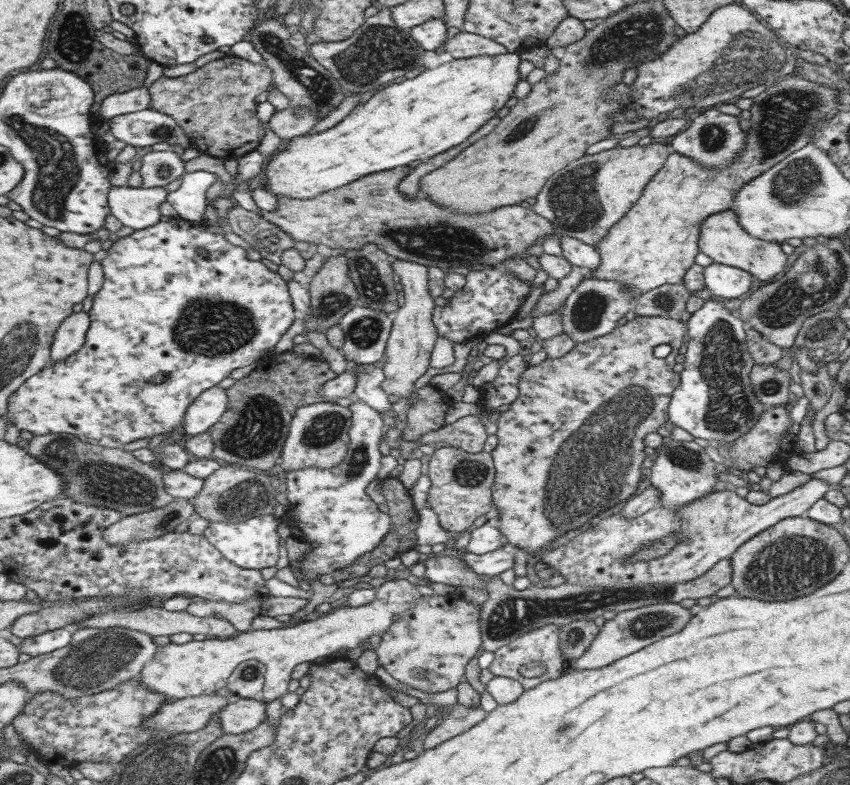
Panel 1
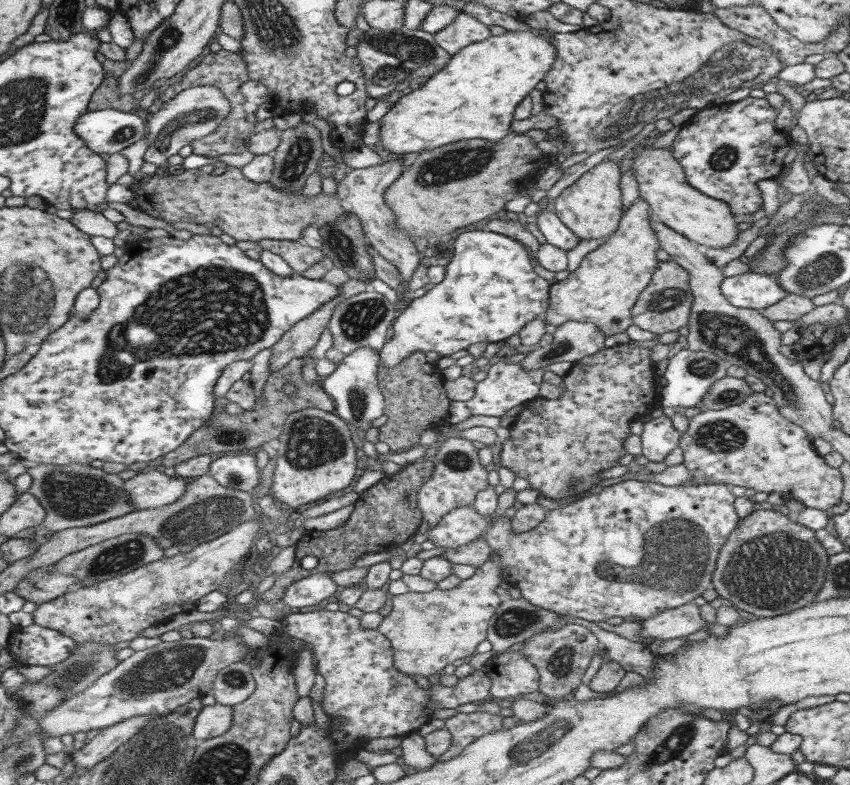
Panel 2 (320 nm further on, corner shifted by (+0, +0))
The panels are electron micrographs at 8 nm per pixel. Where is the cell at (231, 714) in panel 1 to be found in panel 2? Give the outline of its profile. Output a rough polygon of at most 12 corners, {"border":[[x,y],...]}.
{"border":[[205,705],[193,735],[200,741],[221,736],[231,728],[233,707]]}

